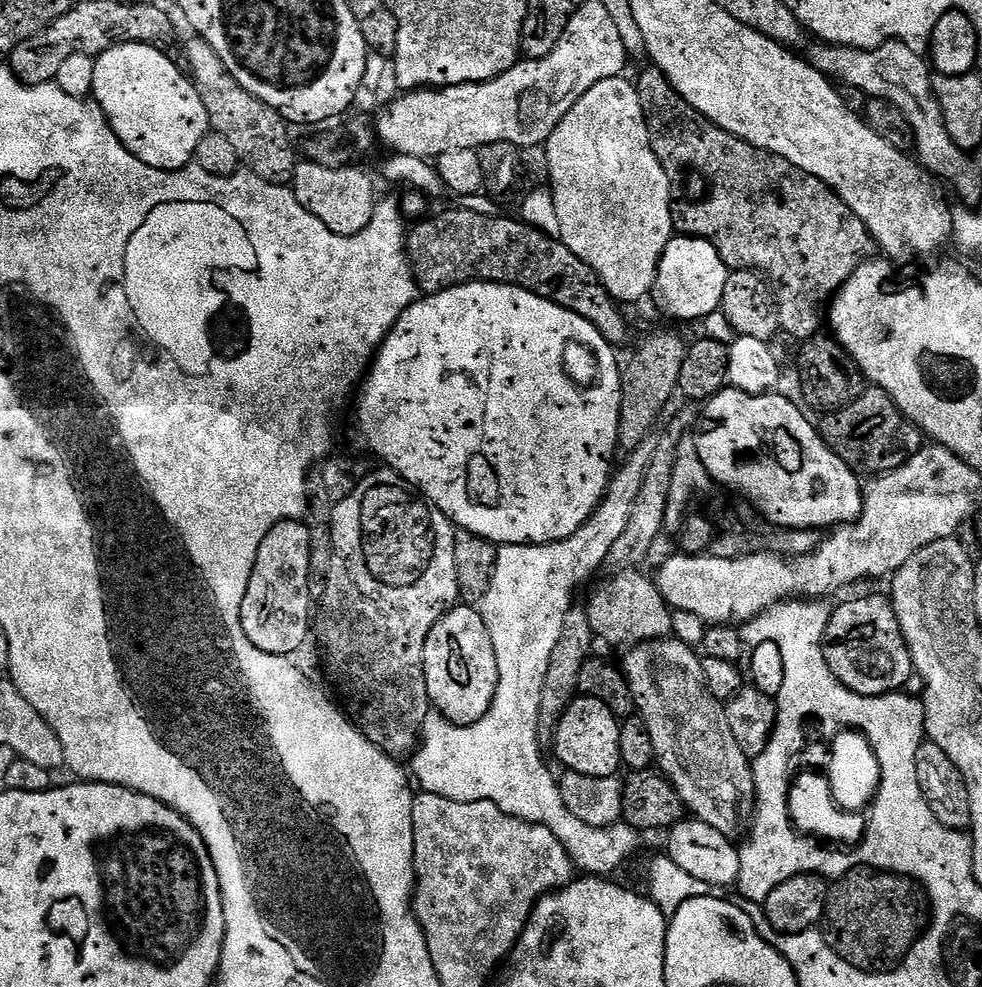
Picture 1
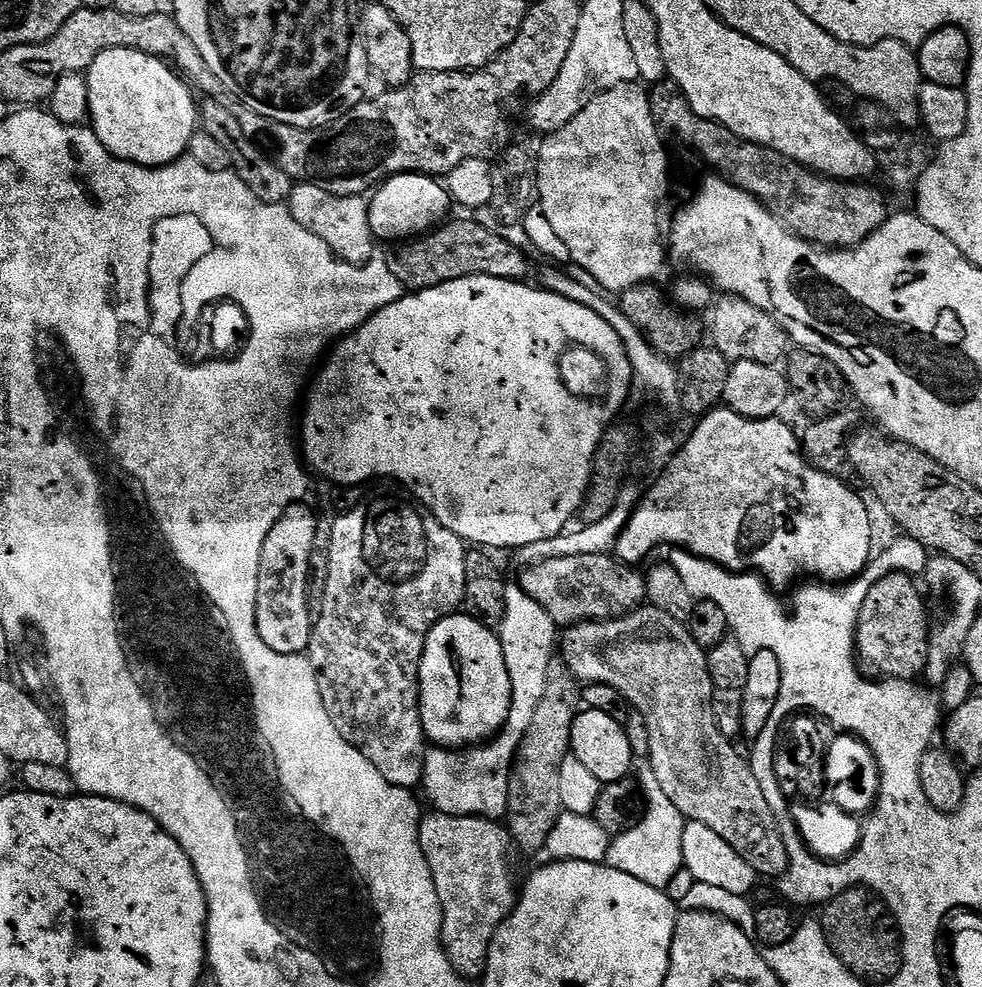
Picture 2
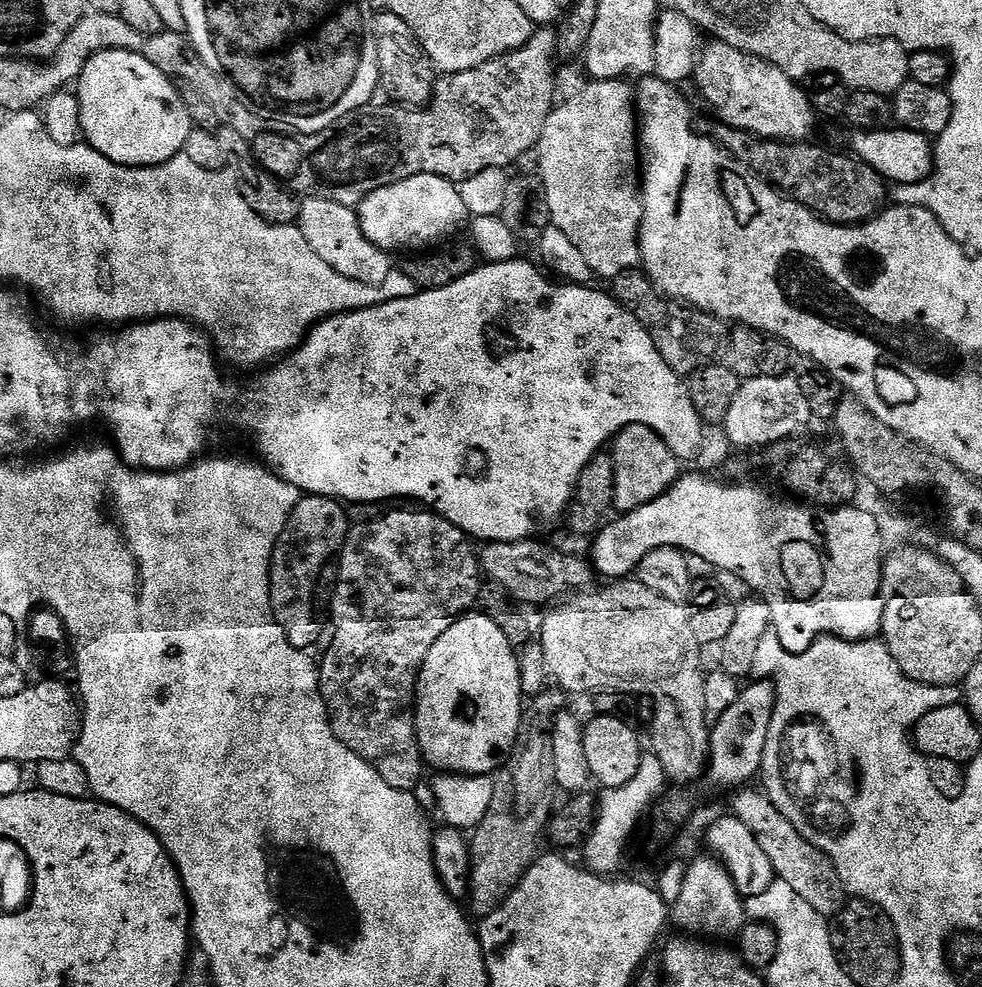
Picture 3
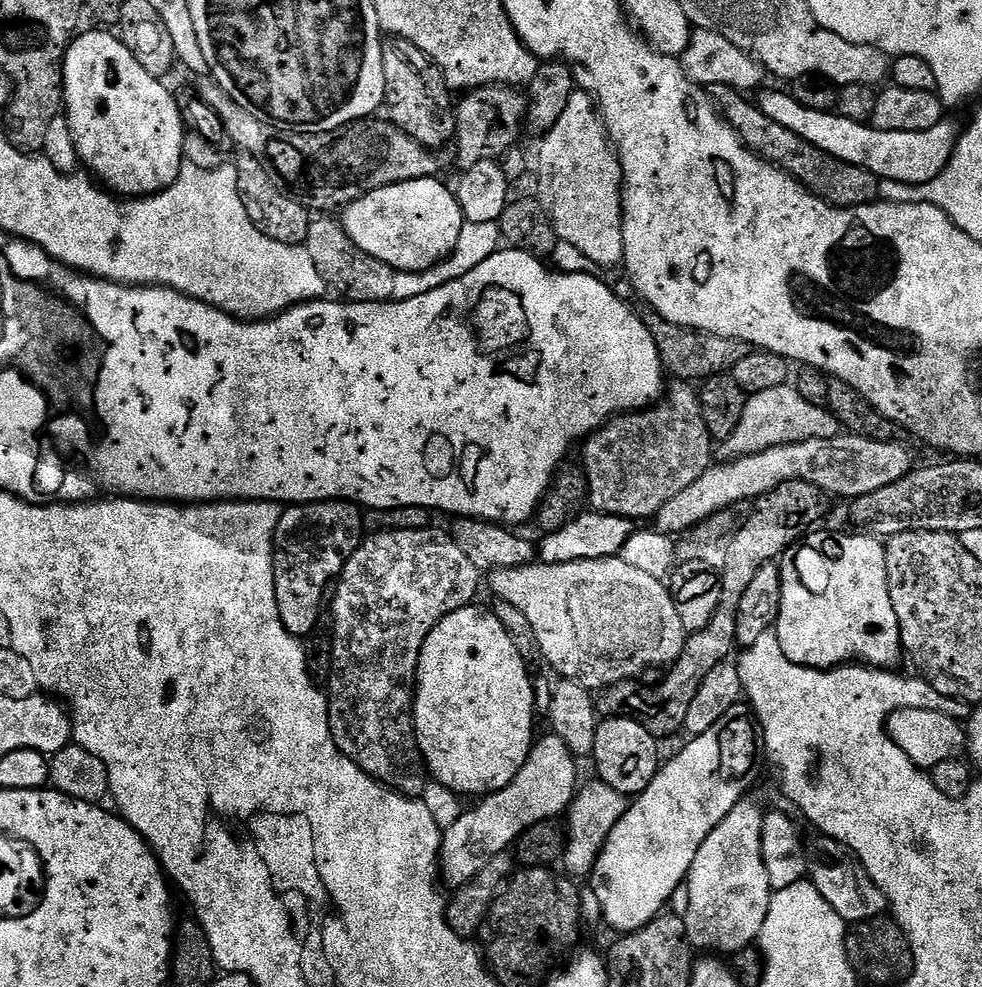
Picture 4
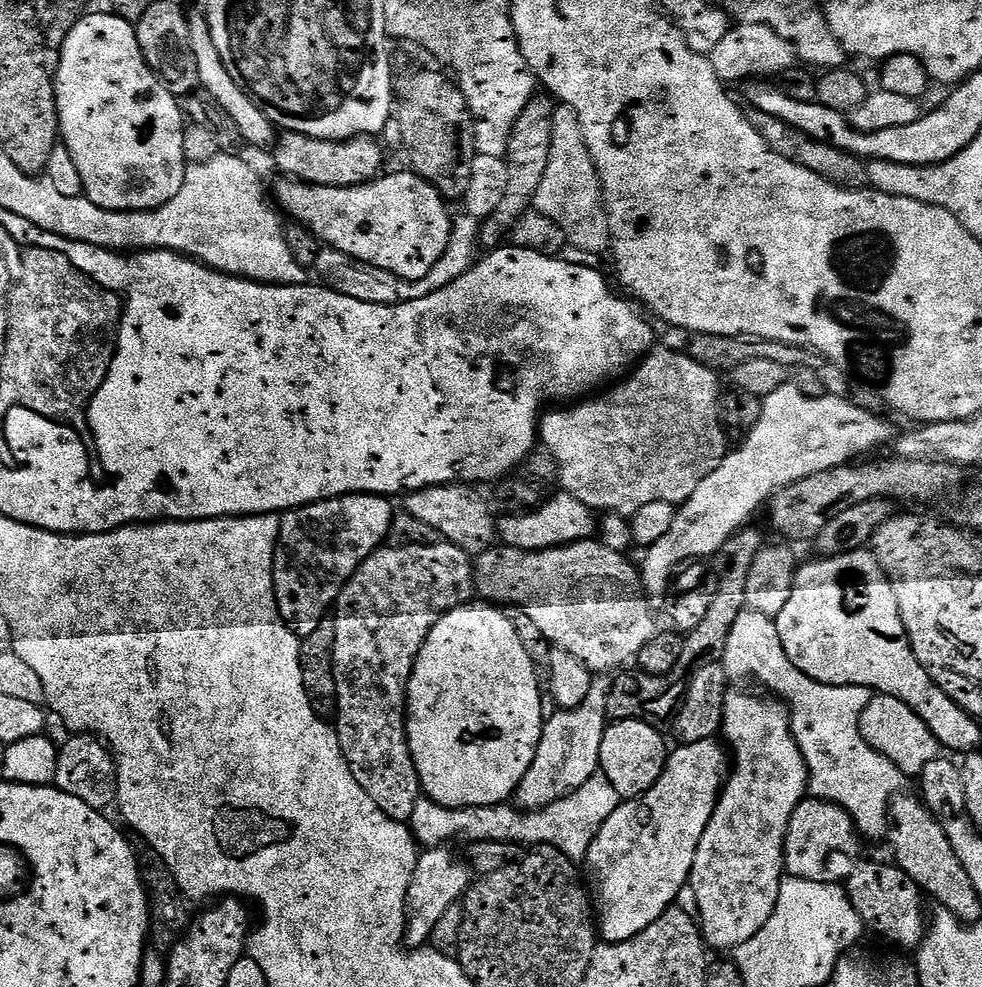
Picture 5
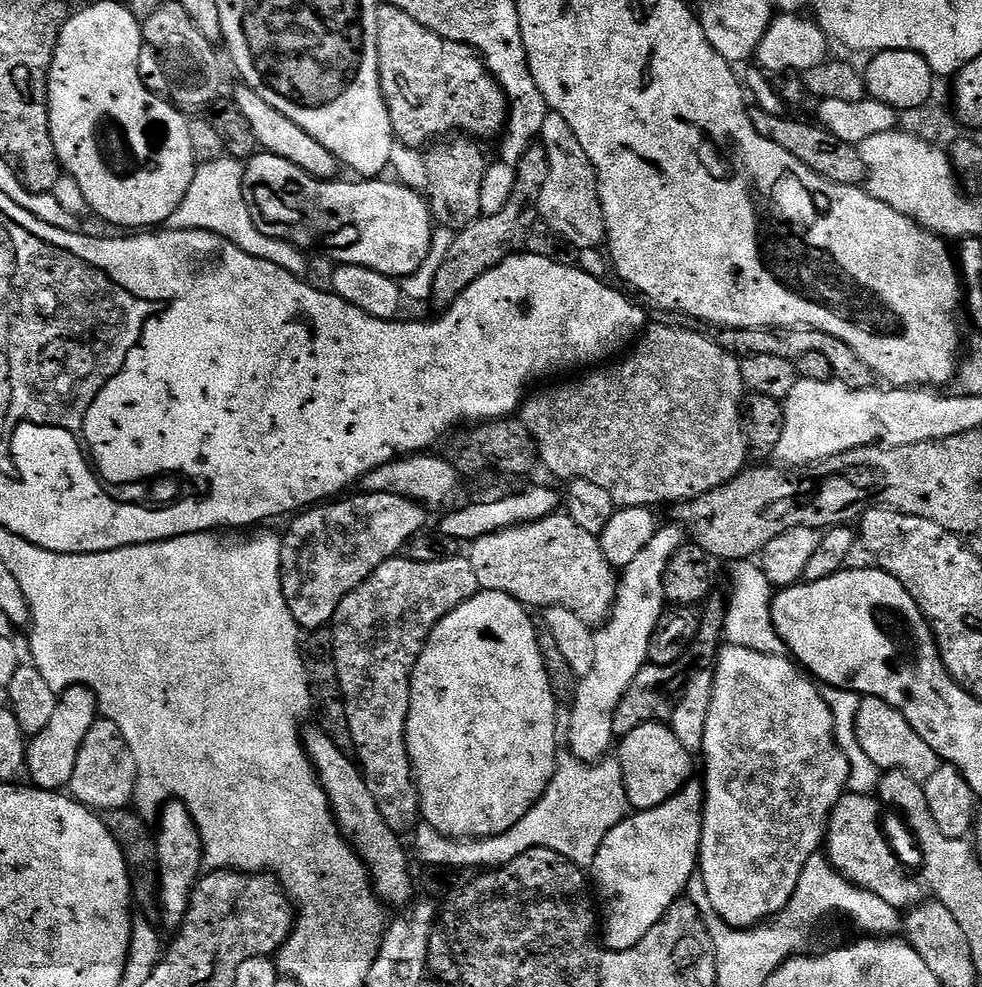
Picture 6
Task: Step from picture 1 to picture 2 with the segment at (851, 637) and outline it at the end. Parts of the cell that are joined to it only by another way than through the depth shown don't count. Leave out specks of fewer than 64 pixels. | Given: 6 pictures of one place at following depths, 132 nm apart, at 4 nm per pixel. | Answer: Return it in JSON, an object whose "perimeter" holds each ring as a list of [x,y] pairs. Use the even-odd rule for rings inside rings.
{"perimeter":[[[895,572],[866,594],[860,625],[856,627],[856,650],[861,661],[877,668],[879,675],[893,680],[915,681],[928,665],[930,631],[924,596],[907,572]]]}

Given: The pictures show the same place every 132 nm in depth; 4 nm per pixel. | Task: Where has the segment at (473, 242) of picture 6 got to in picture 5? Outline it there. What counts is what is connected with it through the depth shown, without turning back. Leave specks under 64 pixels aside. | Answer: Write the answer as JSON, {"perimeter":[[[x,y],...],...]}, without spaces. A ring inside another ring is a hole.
{"perimeter":[[[547,94],[533,96],[528,108],[522,112],[522,118],[512,131],[508,147],[507,162],[510,170],[510,186],[506,188],[506,198],[502,198],[498,210],[480,225],[480,244],[488,250],[495,250],[505,243],[516,220],[522,218],[524,212],[533,207],[538,186],[542,186],[542,174],[546,174],[546,166],[550,162],[552,135],[554,134],[554,114],[558,104]]]}

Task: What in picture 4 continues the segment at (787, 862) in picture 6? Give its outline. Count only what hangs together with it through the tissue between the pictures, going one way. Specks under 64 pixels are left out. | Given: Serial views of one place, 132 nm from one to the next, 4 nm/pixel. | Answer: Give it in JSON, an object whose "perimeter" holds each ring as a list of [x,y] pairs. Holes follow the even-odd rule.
{"perimeter":[[[745,798],[734,806],[734,810],[730,810],[730,814],[726,814],[726,818],[722,818],[722,822],[718,822],[718,826],[706,838],[706,842],[702,842],[702,850],[698,850],[697,856],[694,858],[694,866],[690,866],[688,871],[688,879],[686,881],[686,892],[688,888],[688,909],[682,912],[684,925],[686,926],[686,934],[688,942],[693,949],[702,951],[704,954],[724,954],[720,952],[728,952],[727,954],[735,954],[743,948],[751,948],[759,941],[762,926],[768,923],[768,907],[774,899],[774,893],[770,886],[770,880],[766,874],[764,859],[762,858],[762,826],[764,825],[765,813],[760,812],[760,808],[756,804],[751,804],[751,799]]]}

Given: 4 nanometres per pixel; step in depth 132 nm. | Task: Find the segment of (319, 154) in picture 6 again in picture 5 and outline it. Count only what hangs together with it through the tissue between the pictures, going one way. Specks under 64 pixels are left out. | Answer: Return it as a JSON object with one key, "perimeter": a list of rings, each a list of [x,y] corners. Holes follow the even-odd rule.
{"perimeter":[[[200,10],[192,13],[189,11],[186,19],[190,30],[190,46],[194,46],[194,58],[198,58],[200,88],[211,96],[214,102],[218,102],[218,106],[222,106],[222,110],[226,110],[226,114],[230,114],[230,118],[234,118],[238,130],[242,130],[245,145],[251,146],[253,144],[256,148],[264,148],[267,144],[269,146],[275,145],[278,140],[278,128],[273,117],[249,95],[232,69],[222,62],[222,58],[218,54],[218,46],[214,46],[212,28],[208,24],[207,15]]]}

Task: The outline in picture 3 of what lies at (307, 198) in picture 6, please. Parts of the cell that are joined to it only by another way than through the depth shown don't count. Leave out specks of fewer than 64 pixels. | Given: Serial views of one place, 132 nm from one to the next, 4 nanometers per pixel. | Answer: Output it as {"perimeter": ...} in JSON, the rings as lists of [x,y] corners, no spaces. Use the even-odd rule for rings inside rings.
{"perimeter":[[[418,174],[414,178],[382,186],[358,205],[358,211],[366,238],[389,254],[416,254],[431,249],[441,243],[439,240],[443,236],[458,231],[463,220],[469,219],[466,206],[462,206],[459,187],[453,181],[434,174]]]}

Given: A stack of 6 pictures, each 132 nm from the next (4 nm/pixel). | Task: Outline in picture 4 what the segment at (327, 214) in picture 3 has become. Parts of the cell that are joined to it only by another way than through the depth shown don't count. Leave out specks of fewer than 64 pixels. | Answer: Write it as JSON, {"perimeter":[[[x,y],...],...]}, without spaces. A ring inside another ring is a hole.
{"perimeter":[[[313,219],[308,227],[306,247],[310,258],[314,258],[314,266],[318,266],[318,274],[322,274],[325,285],[332,288],[345,301],[353,304],[382,304],[391,301],[396,295],[394,278],[396,269],[386,262],[378,262],[378,258],[370,258],[366,250],[358,250],[354,242],[344,232],[344,225],[339,219]]]}

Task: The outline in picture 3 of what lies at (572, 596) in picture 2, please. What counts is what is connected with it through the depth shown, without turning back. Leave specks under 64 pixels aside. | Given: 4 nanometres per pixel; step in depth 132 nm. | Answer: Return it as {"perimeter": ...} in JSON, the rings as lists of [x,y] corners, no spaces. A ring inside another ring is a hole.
{"perimeter":[[[539,539],[515,540],[514,542],[485,543],[484,549],[479,549],[481,573],[488,580],[498,582],[513,600],[524,604],[551,605],[569,594],[575,594],[587,589],[593,583],[594,569],[587,559],[579,560],[568,552],[559,552],[548,544],[539,544]],[[589,583],[589,584],[588,584]],[[552,600],[552,601],[551,601]],[[524,603],[524,604],[523,604]]]}

